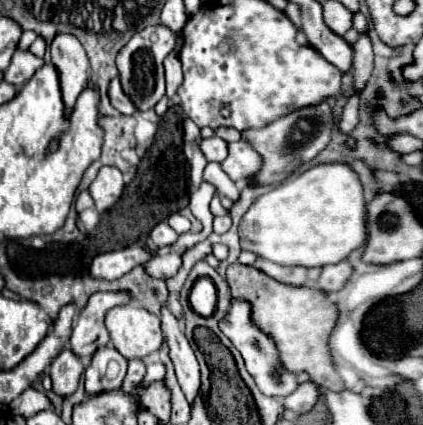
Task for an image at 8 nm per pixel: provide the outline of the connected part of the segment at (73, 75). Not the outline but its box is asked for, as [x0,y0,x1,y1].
[51,33,89,111]

